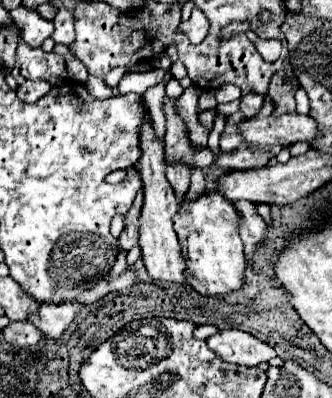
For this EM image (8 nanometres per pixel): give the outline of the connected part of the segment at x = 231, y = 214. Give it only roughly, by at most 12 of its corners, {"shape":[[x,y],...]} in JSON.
{"shape":[[221,192],[183,198],[173,222],[187,282],[241,288],[239,214]]}

